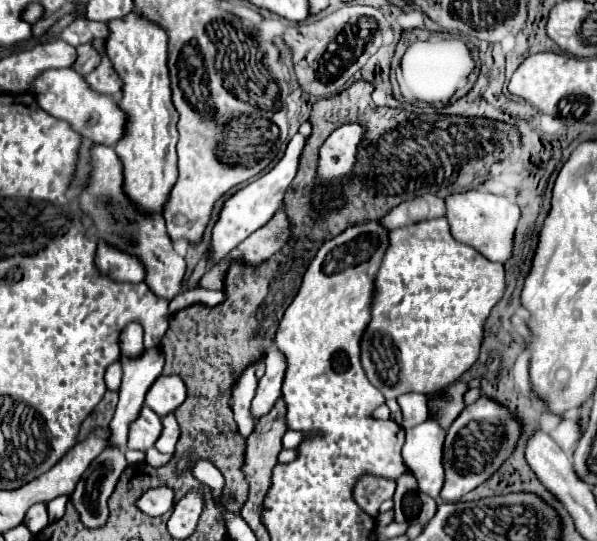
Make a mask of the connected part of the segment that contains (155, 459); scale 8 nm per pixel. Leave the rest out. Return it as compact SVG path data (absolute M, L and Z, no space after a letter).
M156 447L148 449L144 455L146 455L146 463L148 463L148 465L160 465L160 463L168 463L168 461L172 459L172 455L162 455L162 453L158 453Z

